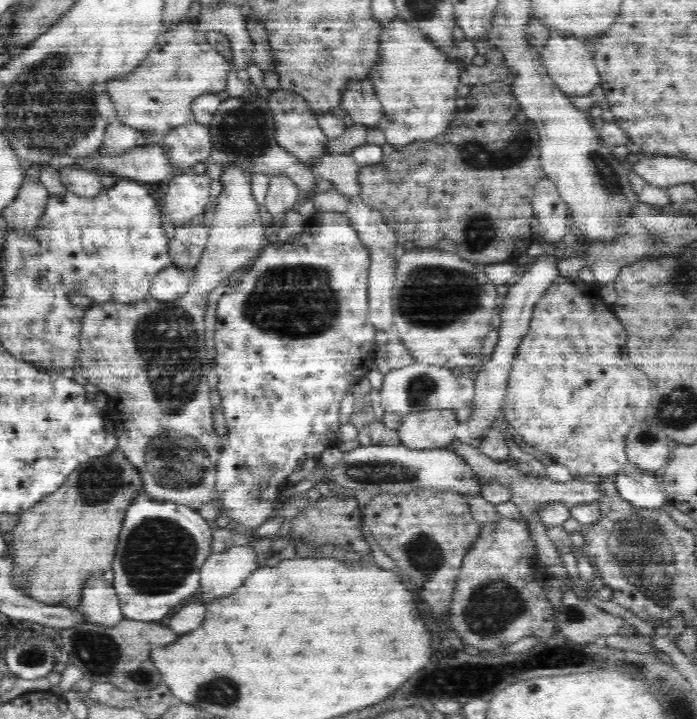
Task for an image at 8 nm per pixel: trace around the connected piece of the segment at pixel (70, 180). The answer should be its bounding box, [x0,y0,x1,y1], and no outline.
[59,167,104,198]

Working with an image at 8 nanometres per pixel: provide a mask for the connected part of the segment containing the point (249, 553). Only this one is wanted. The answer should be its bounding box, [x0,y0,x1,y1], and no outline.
[200,546,260,604]

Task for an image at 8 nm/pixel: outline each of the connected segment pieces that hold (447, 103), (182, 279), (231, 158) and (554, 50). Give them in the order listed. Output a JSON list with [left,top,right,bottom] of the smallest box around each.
[[366,21,462,150],[149,267,189,300],[205,91,317,192],[541,29,601,95]]

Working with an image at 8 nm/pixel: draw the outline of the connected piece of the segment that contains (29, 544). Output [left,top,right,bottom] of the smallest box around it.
[10,450,144,609]

